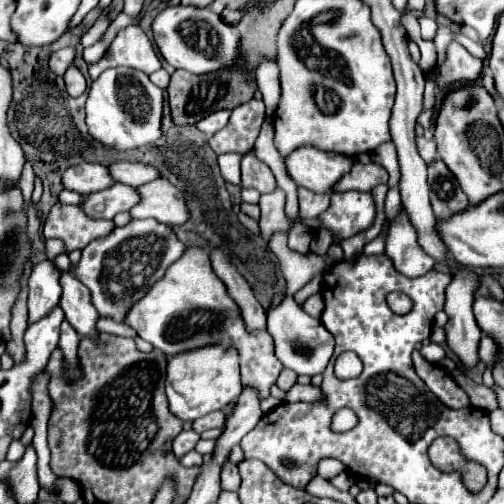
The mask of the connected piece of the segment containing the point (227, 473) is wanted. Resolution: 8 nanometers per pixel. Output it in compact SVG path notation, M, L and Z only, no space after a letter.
M226 460L224 466L222 466L220 480L222 480L222 488L224 490L238 490L238 484L240 484L238 466L236 464L230 464L230 460Z

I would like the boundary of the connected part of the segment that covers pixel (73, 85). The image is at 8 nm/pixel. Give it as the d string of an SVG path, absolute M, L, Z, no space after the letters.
M76 66L68 68L68 72L64 74L64 80L66 80L68 94L74 98L78 98L86 90L86 78L80 74L80 70Z

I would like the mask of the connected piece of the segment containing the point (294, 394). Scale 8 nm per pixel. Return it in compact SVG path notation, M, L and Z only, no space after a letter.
M296 384L290 392L286 392L284 400L282 402L316 402L320 398L320 388L316 386L302 386L302 384Z

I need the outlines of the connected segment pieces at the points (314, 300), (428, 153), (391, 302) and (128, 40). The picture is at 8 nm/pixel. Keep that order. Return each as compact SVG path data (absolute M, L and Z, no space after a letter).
M314 294L314 296L310 296L304 304L302 304L302 308L310 314L310 316L314 316L314 318L320 318L320 314L322 314L322 310L324 310L324 302L322 302L322 296L320 294Z
M416 136L416 146L418 146L418 154L430 164L436 158L436 142L434 140L426 140L424 136Z
M392 292L386 300L390 309L398 315L408 313L413 306L411 299L402 292Z
M128 26L128 28L120 30L118 36L114 38L114 42L108 46L104 58L98 64L90 66L88 72L90 72L90 78L94 80L104 70L116 68L116 66L136 68L146 74L152 74L162 68L156 52L152 48L152 42L142 32L140 26Z

